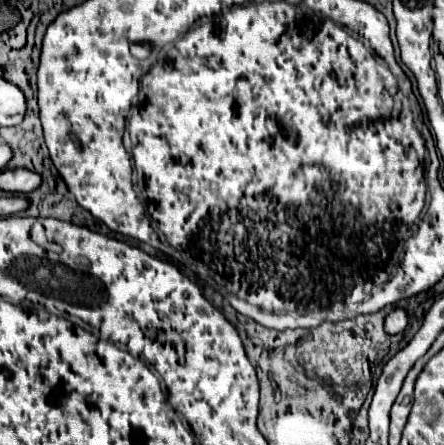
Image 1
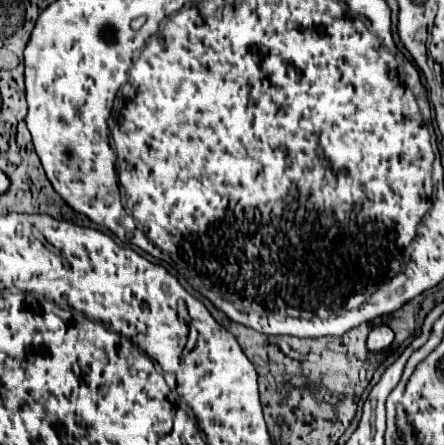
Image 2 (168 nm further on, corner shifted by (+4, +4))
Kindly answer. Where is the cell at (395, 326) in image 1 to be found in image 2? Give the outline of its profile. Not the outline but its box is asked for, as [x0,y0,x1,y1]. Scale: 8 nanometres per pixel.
[366,326,394,352]

